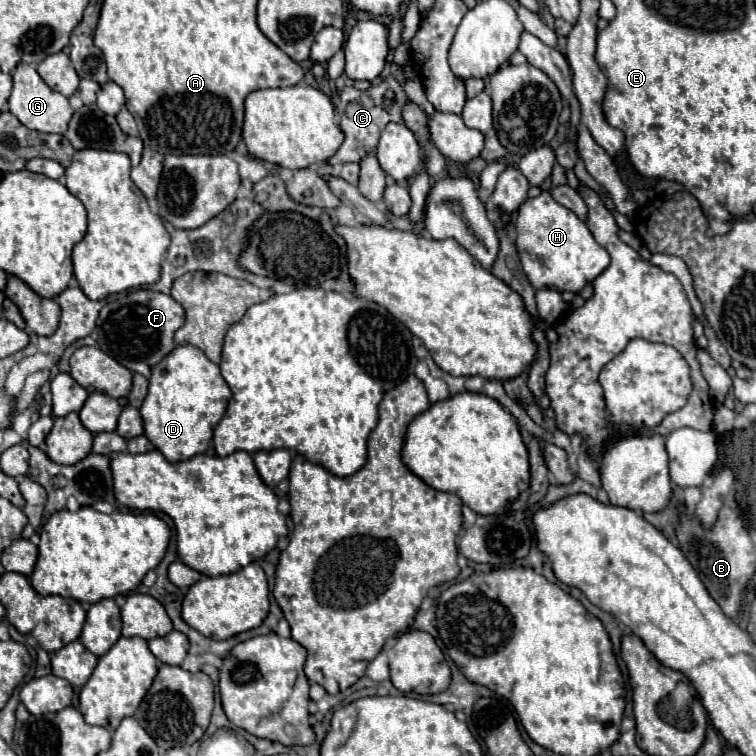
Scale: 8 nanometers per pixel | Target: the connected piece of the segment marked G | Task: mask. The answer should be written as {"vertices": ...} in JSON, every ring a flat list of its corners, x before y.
{"vertices":[[18,63,16,71,14,71,14,87,12,87,12,95,8,99,8,109,10,113,14,113,14,117,24,125,30,127,34,131,42,131,42,133,64,133,68,129,68,121,72,117,72,107,68,103,68,99,50,89,42,77,38,75,34,65,26,65,26,63]]}

